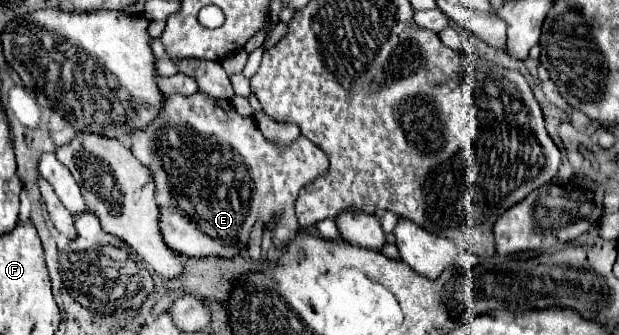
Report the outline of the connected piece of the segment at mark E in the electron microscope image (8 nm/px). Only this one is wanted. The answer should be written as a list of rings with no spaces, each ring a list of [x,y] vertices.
[[[197,92],[193,96],[167,96],[161,116],[141,132],[133,132],[133,154],[141,164],[153,170],[157,178],[157,204],[161,204],[161,232],[169,248],[193,258],[233,258],[241,248],[249,246],[251,228],[261,222],[263,230],[277,218],[273,228],[273,244],[285,248],[297,234],[299,222],[295,218],[295,198],[299,190],[327,174],[329,158],[321,148],[299,136],[289,146],[279,148],[269,142],[257,128],[253,118],[237,114],[229,100],[217,100],[209,94]]]

